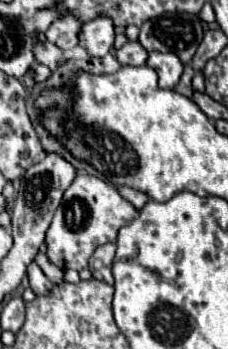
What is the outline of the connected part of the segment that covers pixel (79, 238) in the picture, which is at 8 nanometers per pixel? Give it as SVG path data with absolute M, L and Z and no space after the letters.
M78 174L70 188L64 192L62 204L58 206L54 220L46 232L46 254L50 262L62 270L72 268L80 272L88 266L88 258L94 254L94 250L106 242L116 242L118 230L136 216L138 210L126 198L122 198L114 184L90 174Z

